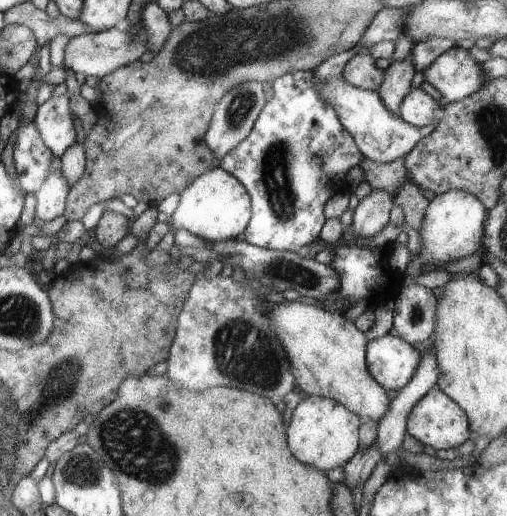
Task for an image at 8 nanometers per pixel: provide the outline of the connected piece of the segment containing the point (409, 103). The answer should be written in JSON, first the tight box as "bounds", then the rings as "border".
{"bounds":[399,87,437,127],"border":[[[421,87],[413,88],[406,99],[402,101],[399,116],[408,124],[423,127],[433,121],[435,105],[437,103],[425,91],[421,91]]]}

